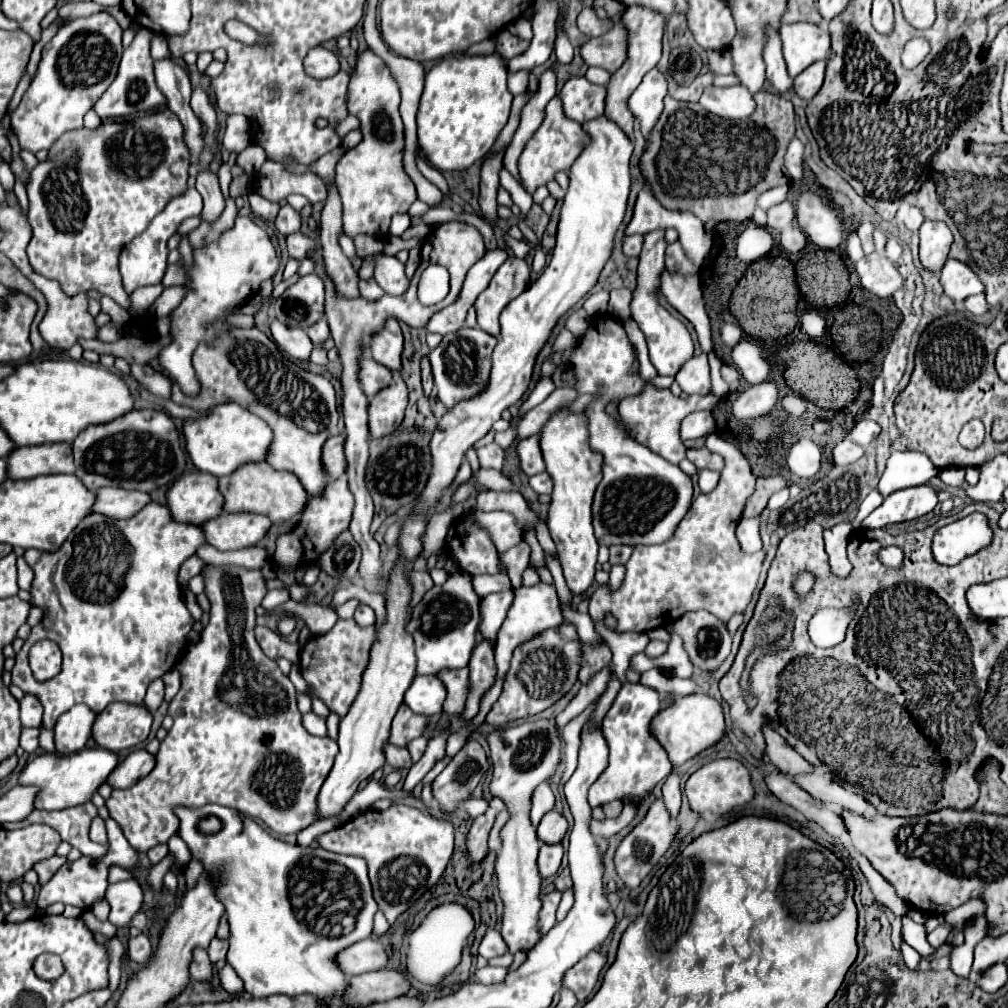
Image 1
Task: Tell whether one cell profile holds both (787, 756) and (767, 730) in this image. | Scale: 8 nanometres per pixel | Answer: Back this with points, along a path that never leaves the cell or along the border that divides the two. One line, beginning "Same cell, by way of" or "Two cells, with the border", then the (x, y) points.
Same cell, by way of (773, 744)

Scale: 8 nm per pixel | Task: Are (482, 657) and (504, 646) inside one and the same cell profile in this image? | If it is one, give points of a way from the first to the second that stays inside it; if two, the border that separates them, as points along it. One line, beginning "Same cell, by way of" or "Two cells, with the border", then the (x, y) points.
Two cells, with the border (470, 722), (480, 713), (481, 701), (486, 692), (489, 692), (490, 688), (493, 688), (494, 684), (496, 684), (497, 666), (494, 648)

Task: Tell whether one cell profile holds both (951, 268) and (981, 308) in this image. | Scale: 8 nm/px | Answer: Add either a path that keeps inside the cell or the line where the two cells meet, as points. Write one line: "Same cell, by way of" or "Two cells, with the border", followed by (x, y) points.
Two cells, with the border (963, 308), (964, 302), (968, 298), (970, 298), (970, 296), (977, 296), (978, 294), (985, 293)

